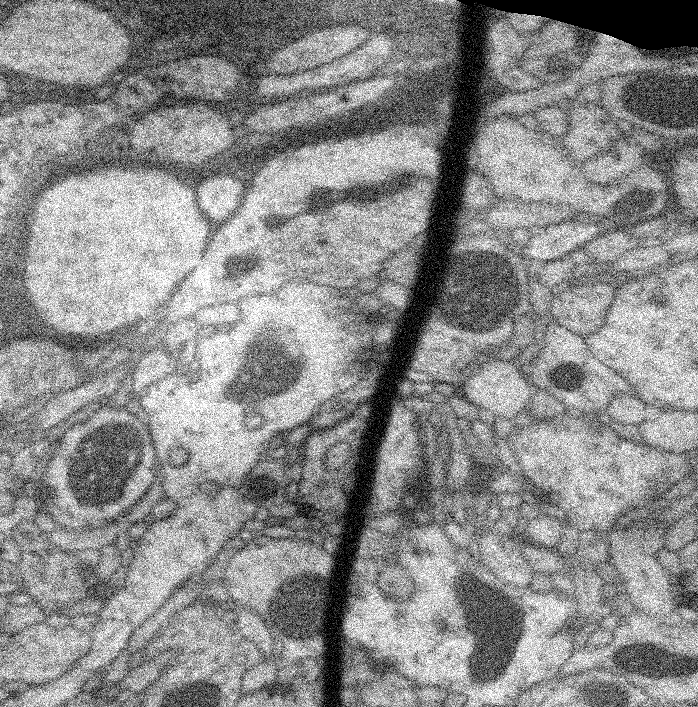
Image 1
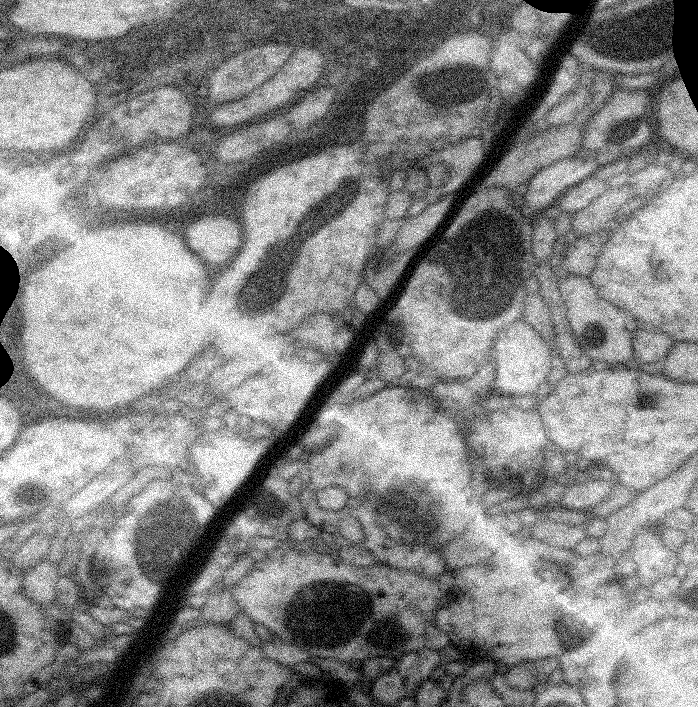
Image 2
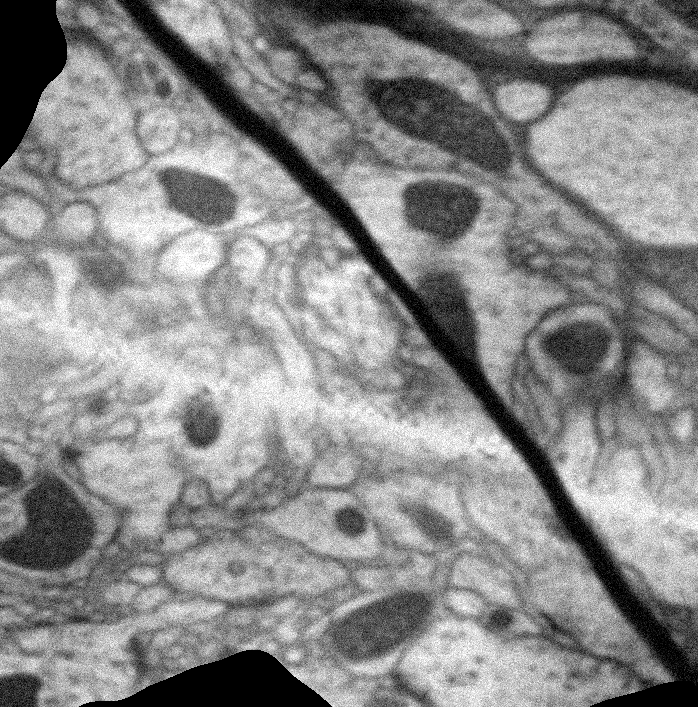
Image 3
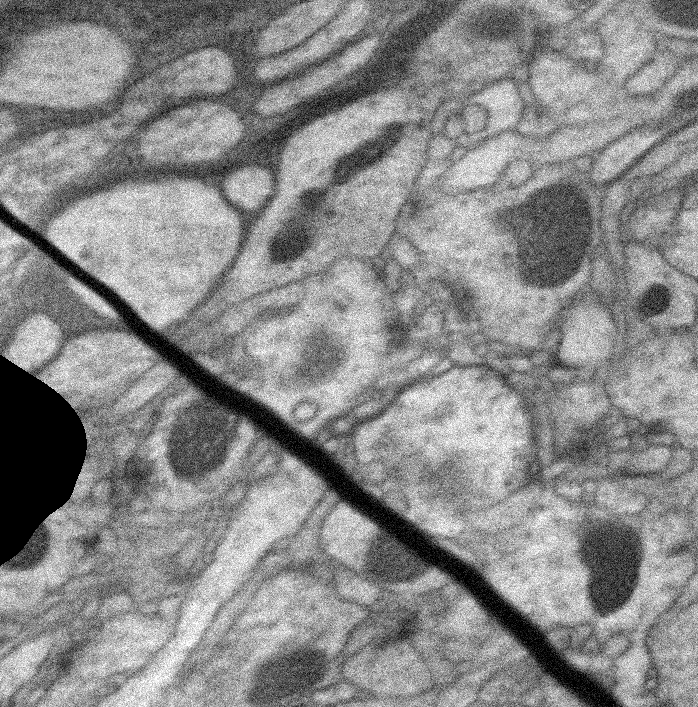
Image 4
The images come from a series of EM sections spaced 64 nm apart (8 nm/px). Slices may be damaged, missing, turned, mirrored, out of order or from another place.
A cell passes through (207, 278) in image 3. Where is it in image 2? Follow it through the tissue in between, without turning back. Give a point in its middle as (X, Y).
(522, 360)

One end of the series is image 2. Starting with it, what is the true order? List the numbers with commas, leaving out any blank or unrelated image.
2, 4, 1, 3

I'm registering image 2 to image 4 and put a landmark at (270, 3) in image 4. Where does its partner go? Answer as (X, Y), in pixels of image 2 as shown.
(224, 47)

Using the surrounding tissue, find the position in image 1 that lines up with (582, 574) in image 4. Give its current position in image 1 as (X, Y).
(463, 644)

